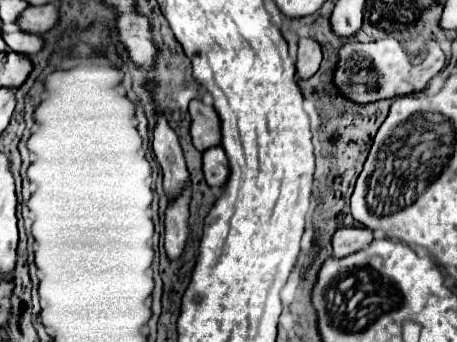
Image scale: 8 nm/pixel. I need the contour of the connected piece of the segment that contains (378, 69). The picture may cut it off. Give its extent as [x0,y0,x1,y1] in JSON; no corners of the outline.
[335,37,439,103]

